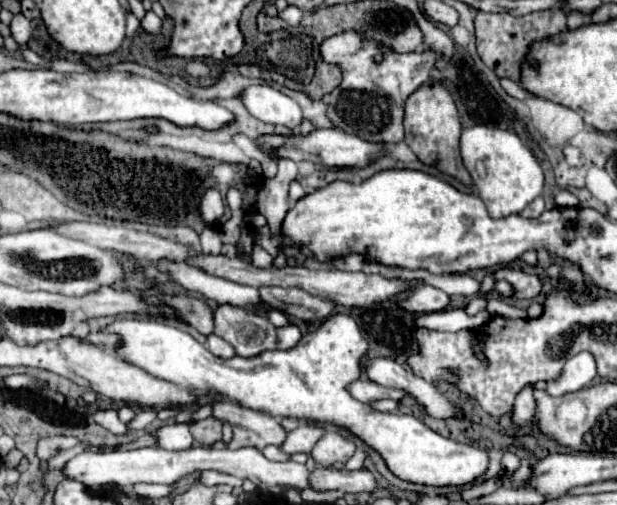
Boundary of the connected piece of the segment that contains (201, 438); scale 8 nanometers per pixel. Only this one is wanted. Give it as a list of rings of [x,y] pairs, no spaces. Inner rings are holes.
[[[203,419],[203,421],[193,421],[191,423],[191,435],[197,445],[201,447],[211,447],[215,441],[219,441],[221,435],[221,421],[219,419]]]

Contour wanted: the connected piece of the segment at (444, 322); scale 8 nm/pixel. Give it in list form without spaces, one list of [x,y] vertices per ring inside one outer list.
[[[465,307],[459,309],[445,309],[445,311],[431,311],[417,315],[417,327],[437,329],[437,331],[461,331],[461,329],[477,329],[489,323],[491,315],[487,309],[479,311],[477,315],[469,315]]]

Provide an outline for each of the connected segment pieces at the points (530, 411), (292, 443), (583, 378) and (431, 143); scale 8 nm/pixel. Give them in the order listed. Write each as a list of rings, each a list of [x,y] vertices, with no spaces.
[[[525,387],[523,393],[517,395],[517,399],[513,403],[513,411],[511,411],[511,419],[513,419],[515,429],[521,429],[527,423],[531,423],[531,419],[535,417],[535,409],[537,409],[537,401],[529,393],[529,387]]]
[[[301,425],[297,427],[295,431],[291,431],[285,439],[285,443],[281,445],[281,449],[287,453],[287,455],[293,455],[293,453],[311,453],[311,449],[315,447],[315,443],[325,435],[325,429],[319,427],[319,425]]]
[[[581,351],[567,361],[567,365],[563,367],[563,373],[555,381],[547,383],[547,393],[567,395],[587,387],[595,377],[597,377],[597,369],[595,369],[593,355],[587,351]]]
[[[433,79],[425,81],[405,101],[405,143],[419,157],[421,163],[437,167],[439,171],[453,175],[465,185],[469,185],[471,177],[459,157],[459,137],[461,137],[461,123],[451,93],[441,85],[441,81]]]

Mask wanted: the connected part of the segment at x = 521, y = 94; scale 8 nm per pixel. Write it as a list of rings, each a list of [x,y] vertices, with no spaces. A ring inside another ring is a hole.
[[[501,78],[500,84],[502,88],[510,95],[520,100],[534,97],[531,93],[521,87],[519,82],[512,81],[508,78]]]

